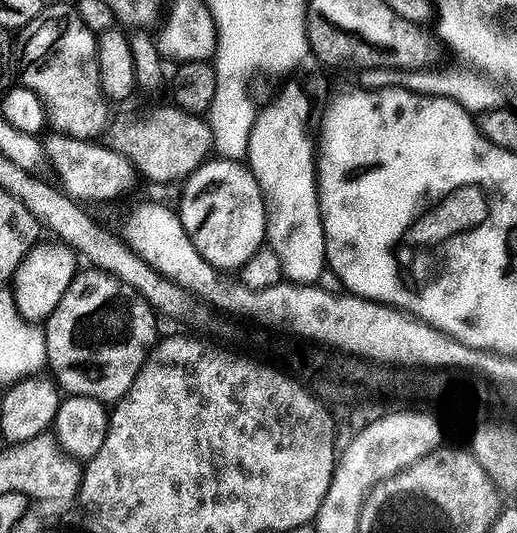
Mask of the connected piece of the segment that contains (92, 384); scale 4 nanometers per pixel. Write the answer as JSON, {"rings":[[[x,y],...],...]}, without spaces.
{"rings":[[[93,268],[88,272],[73,278],[71,288],[47,320],[44,330],[47,365],[50,370],[52,366],[56,373],[54,381],[65,395],[119,404],[134,388],[140,376],[138,366],[143,366],[142,354],[128,352],[128,342],[136,332],[134,302],[141,296],[112,274]]]}

